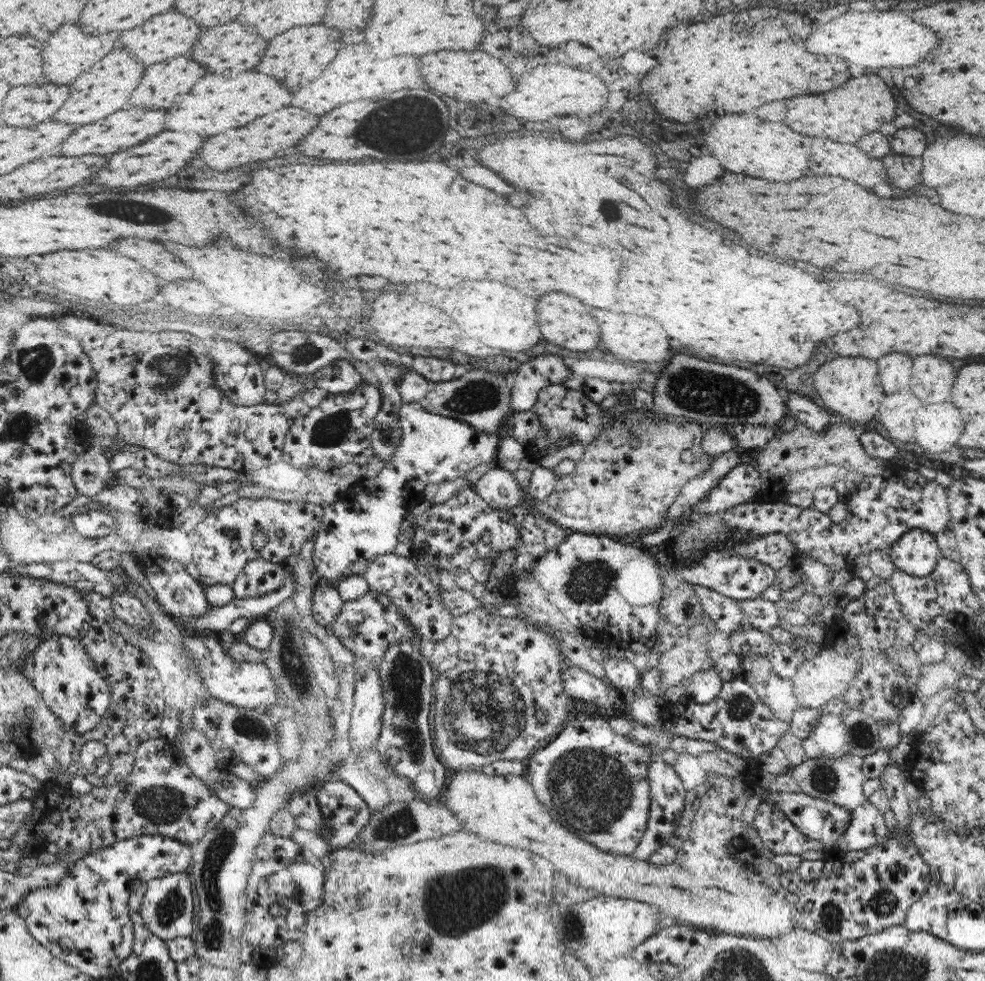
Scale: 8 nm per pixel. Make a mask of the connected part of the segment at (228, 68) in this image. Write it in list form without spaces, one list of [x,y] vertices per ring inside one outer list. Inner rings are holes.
[[[230,22],[216,30],[214,28],[204,30],[200,34],[198,46],[194,46],[192,58],[204,62],[204,66],[210,72],[242,72],[242,70],[250,70],[252,66],[256,66],[260,58],[264,56],[266,48],[268,48],[268,42],[264,42],[262,36],[258,36],[246,26],[240,26],[238,22]]]

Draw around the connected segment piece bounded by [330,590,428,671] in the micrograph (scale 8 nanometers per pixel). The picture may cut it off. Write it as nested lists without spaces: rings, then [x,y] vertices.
[[[370,590],[357,600],[345,601],[341,611],[336,615],[335,622],[330,624],[330,630],[356,656],[362,668],[370,671],[378,671],[388,646],[406,641],[428,649],[407,622],[403,609],[379,591]]]

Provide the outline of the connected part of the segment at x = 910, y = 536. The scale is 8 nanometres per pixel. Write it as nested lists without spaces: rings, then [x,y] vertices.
[[[912,529],[903,534],[892,546],[890,546],[891,562],[898,571],[910,574],[914,577],[929,576],[937,566],[939,559],[945,555],[936,542],[936,537],[924,529]]]

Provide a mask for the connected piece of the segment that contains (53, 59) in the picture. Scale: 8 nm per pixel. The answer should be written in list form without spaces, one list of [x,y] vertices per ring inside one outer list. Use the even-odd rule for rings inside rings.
[[[64,24],[44,44],[44,74],[50,78],[52,84],[70,84],[70,80],[74,80],[80,72],[86,70],[86,68],[78,68],[78,64],[92,66],[96,60],[106,56],[114,48],[114,44],[116,44],[116,38],[112,34],[92,36],[92,34],[86,34],[82,26]]]

